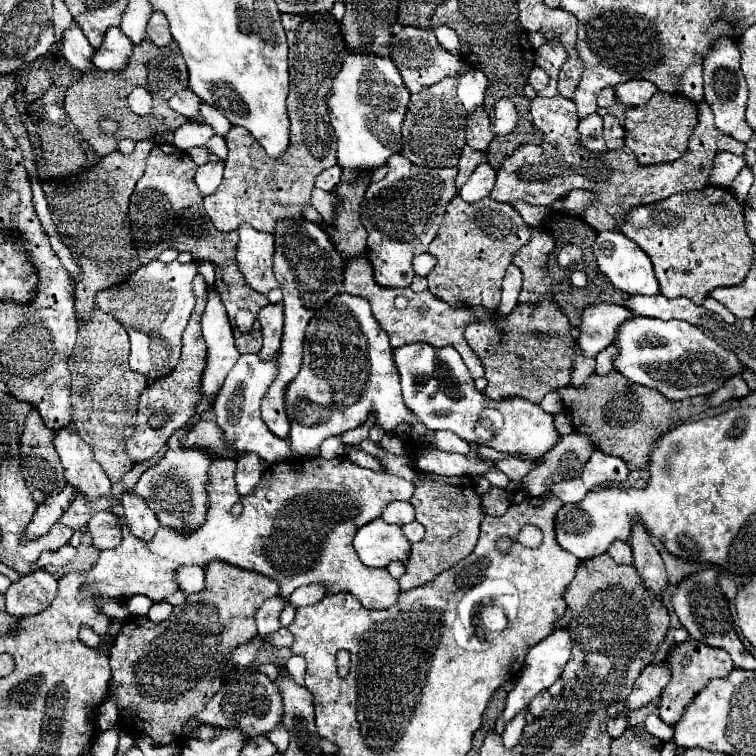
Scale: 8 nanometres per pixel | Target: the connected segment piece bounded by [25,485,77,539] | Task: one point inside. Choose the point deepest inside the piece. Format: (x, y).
(49, 512)

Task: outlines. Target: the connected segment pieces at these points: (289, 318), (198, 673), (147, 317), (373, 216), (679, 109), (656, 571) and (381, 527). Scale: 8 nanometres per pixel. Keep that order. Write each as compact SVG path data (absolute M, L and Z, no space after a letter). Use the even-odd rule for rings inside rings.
M305 217L277 221L273 229L273 237L275 237L273 273L275 273L275 279L279 281L279 289L283 291L285 325L283 325L281 349L277 357L279 373L261 401L261 417L273 435L289 437L289 419L285 413L285 389L301 369L303 337L305 337L305 327L309 319L325 301L341 293L345 263L343 263L343 257L337 253L335 245L331 243L329 235L319 225L307 221Z
M215 561L213 565L205 567L205 589L201 593L189 595L185 603L173 607L173 613L163 623L153 623L147 617L129 617L123 623L121 633L113 641L113 647L109 651L111 661L111 693L115 695L123 705L119 707L121 715L121 727L123 731L129 731L133 735L145 733L151 735L155 745L167 745L167 743L185 743L183 737L183 725L203 711L207 701L219 691L223 685L223 677L215 677L215 671L219 663L223 661L223 655L233 651L235 647L247 643L257 635L255 627L255 611L263 605L265 599L279 595L279 587L271 577L249 573L247 569L237 569L231 565L221 565L221 561ZM129 687L141 687L139 693L129 693ZM147 701L151 701L151 717L145 715Z
M159 259L151 261L149 265L139 267L129 281L97 293L97 307L103 313L113 315L117 321L145 321L145 323L161 323L163 339L167 339L167 361L153 361L151 365L157 367L157 377L167 375L173 371L173 367L179 361L181 355L181 335L185 331L185 325L189 321L189 315L195 307L195 297L193 297L193 277L197 275L197 265L195 263L161 263Z
M393 155L389 161L389 173L383 181L371 183L365 191L365 199L361 203L359 215L361 215L361 225L367 231L367 259L373 267L373 277L377 285L381 287L409 287L411 279L415 277L411 269L411 261L415 255L425 253L429 243L435 239L439 225L443 223L445 207L447 203L457 195L455 187L455 177L457 177L457 167L449 169L429 169L429 167L417 167L413 165L407 157L403 155Z
M657 91L645 105L641 107L629 107L625 111L625 147L629 147L635 153L635 159L639 165L655 165L655 163L671 163L677 161L687 151L687 139L693 133L697 125L697 103L681 97L679 93L661 93Z
M641 523L633 525L629 545L633 549L633 565L637 573L641 573L647 589L651 589L657 597L661 597L661 591L667 585L667 573L659 551L651 543L649 533L643 529Z
M383 519L363 525L353 539L353 547L367 567L387 567L391 561L407 563L411 553L403 529L389 525Z

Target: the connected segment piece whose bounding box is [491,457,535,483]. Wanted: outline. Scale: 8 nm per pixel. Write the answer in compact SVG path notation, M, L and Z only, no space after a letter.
M505 457L505 459L497 459L497 461L491 461L499 471L503 471L511 481L517 481L521 483L521 479L529 473L531 465L535 461L521 461L521 459L515 459L515 457Z

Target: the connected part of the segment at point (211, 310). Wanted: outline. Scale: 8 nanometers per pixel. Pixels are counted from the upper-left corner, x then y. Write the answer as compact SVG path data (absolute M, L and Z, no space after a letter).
M215 287L209 289L209 301L201 315L201 327L203 339L207 343L207 367L203 373L201 391L207 397L215 397L227 373L239 359L239 353L233 345L233 329Z

